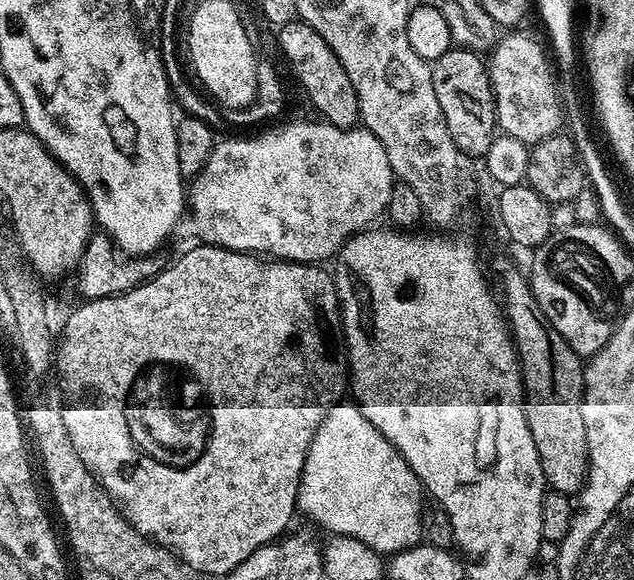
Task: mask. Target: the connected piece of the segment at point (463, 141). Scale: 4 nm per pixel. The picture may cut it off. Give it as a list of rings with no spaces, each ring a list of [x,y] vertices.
[[[452,48],[445,52],[437,61],[430,63],[433,76],[433,92],[437,92],[437,104],[441,104],[441,116],[445,116],[445,124],[449,128],[449,136],[453,136],[455,146],[464,155],[486,155],[491,141],[497,136],[495,121],[495,97],[491,87],[491,71],[488,63],[483,62],[478,53],[466,48]]]

